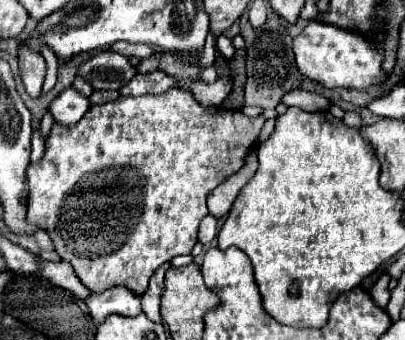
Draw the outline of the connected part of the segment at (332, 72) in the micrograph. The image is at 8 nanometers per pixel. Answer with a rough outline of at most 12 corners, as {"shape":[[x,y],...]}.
{"shape":[[309,22],[293,38],[299,72],[325,88],[385,80],[357,32]]}

